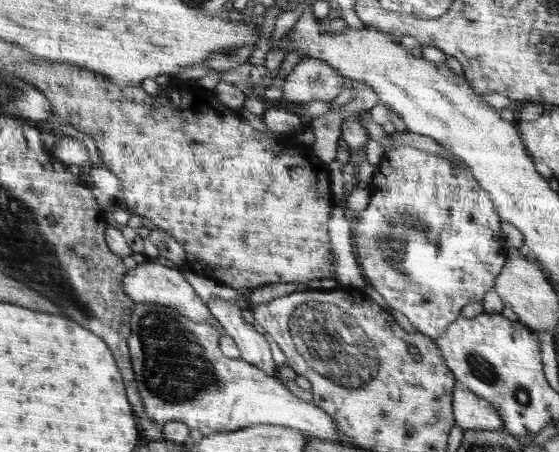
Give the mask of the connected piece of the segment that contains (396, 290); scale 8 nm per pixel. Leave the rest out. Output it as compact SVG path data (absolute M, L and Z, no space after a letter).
M409 145L386 150L377 169L372 174L369 193L368 206L357 215L352 231L355 256L364 274L365 281L384 297L384 301L386 301L389 307L400 311L400 313L404 313L417 332L436 339L460 316L462 307L466 307L468 303L483 302L486 292L489 289L493 289L495 279L501 272L502 267L504 267L508 248L506 245L506 234L500 228L501 219L495 210L493 201L490 199L490 195L472 177L469 167L458 156L453 155L449 151L449 147L445 147L445 155L436 155L435 153L422 151Z

